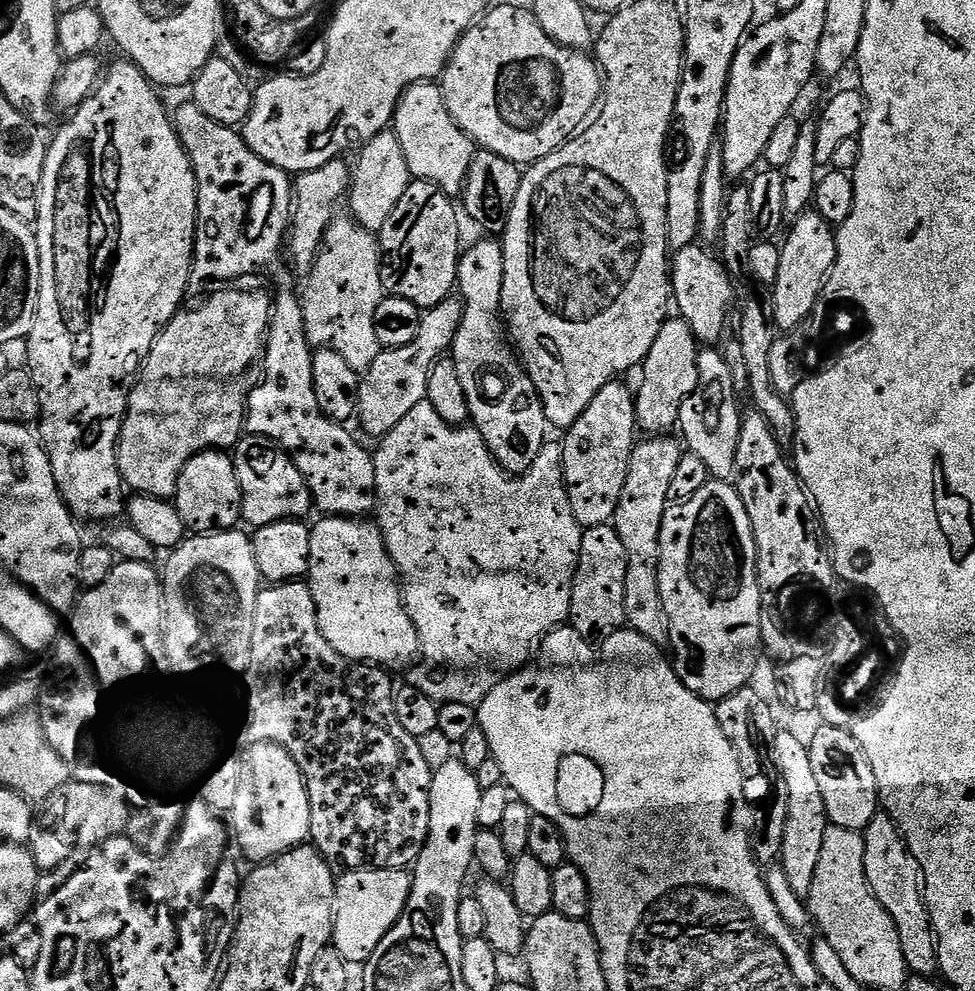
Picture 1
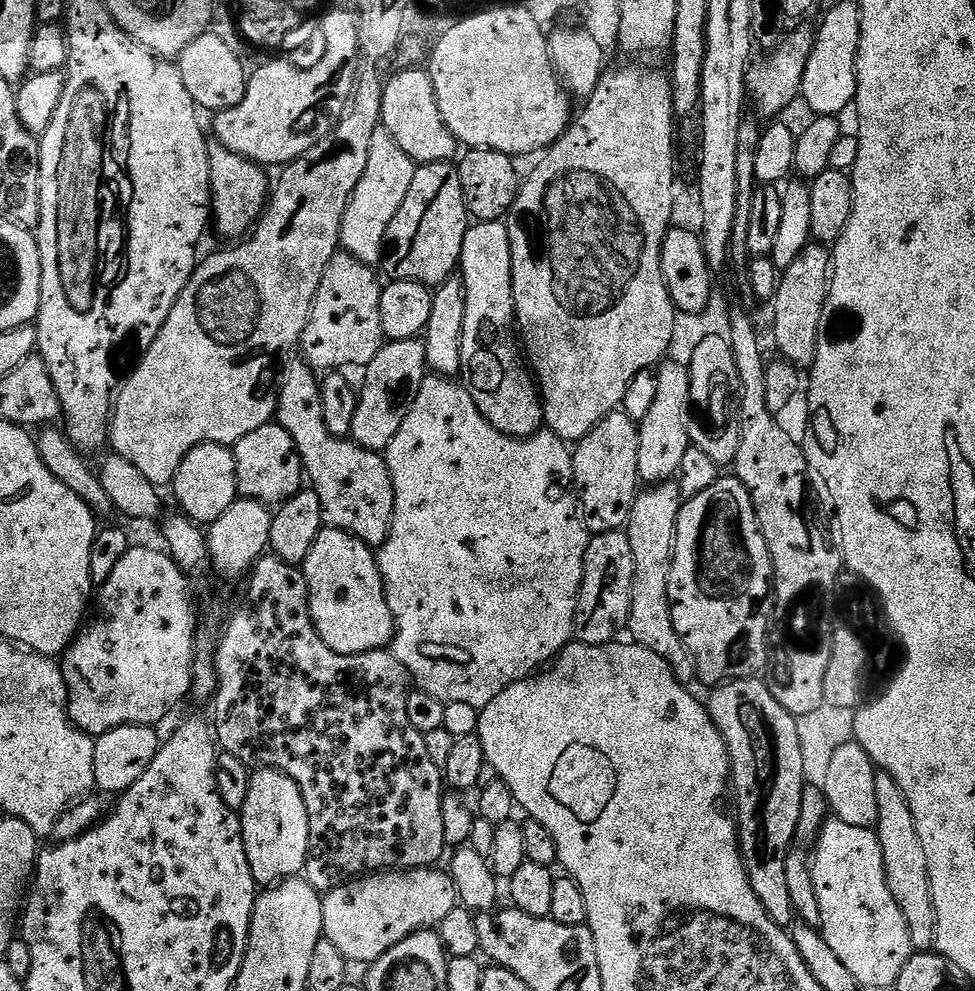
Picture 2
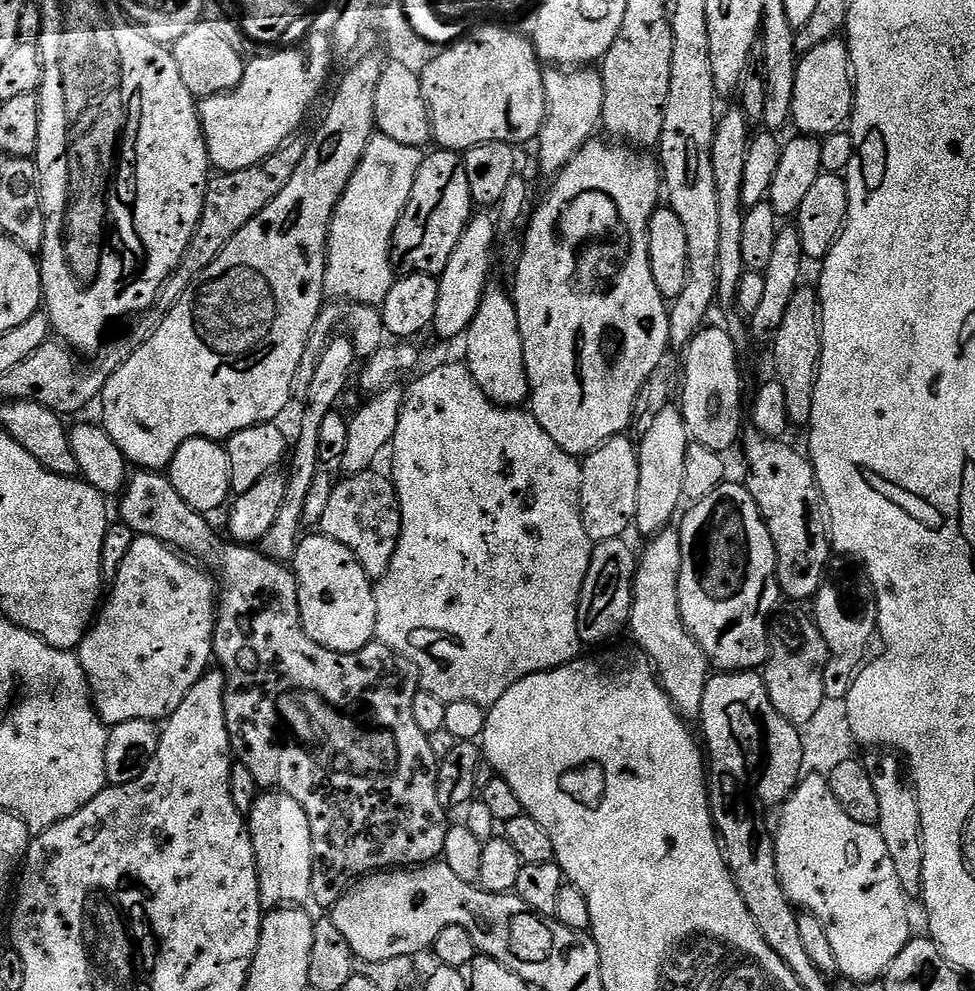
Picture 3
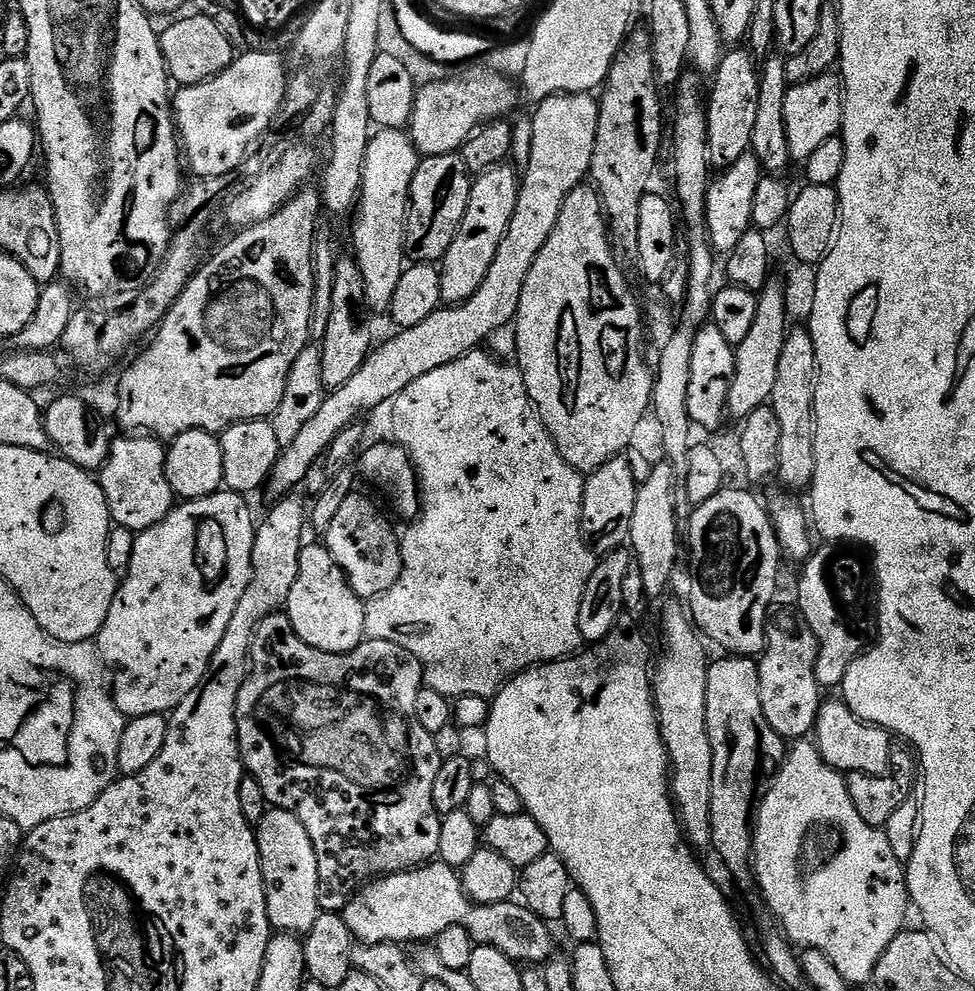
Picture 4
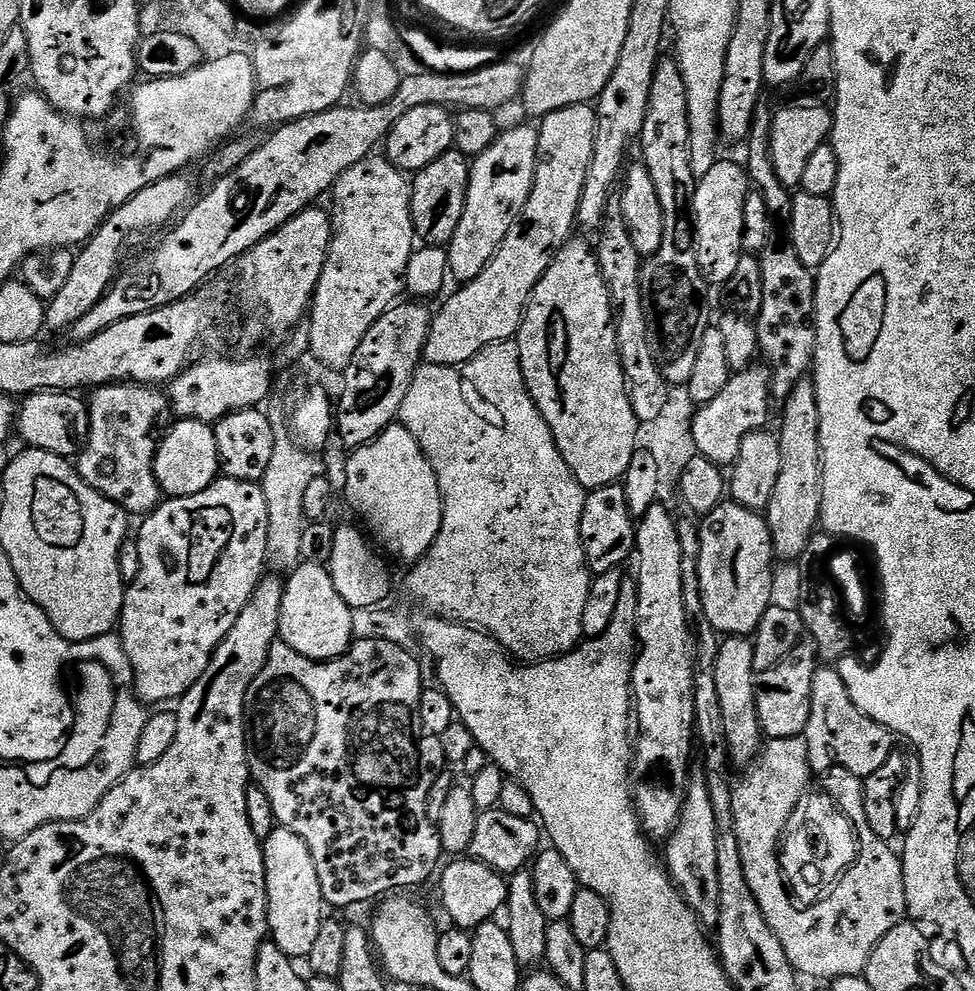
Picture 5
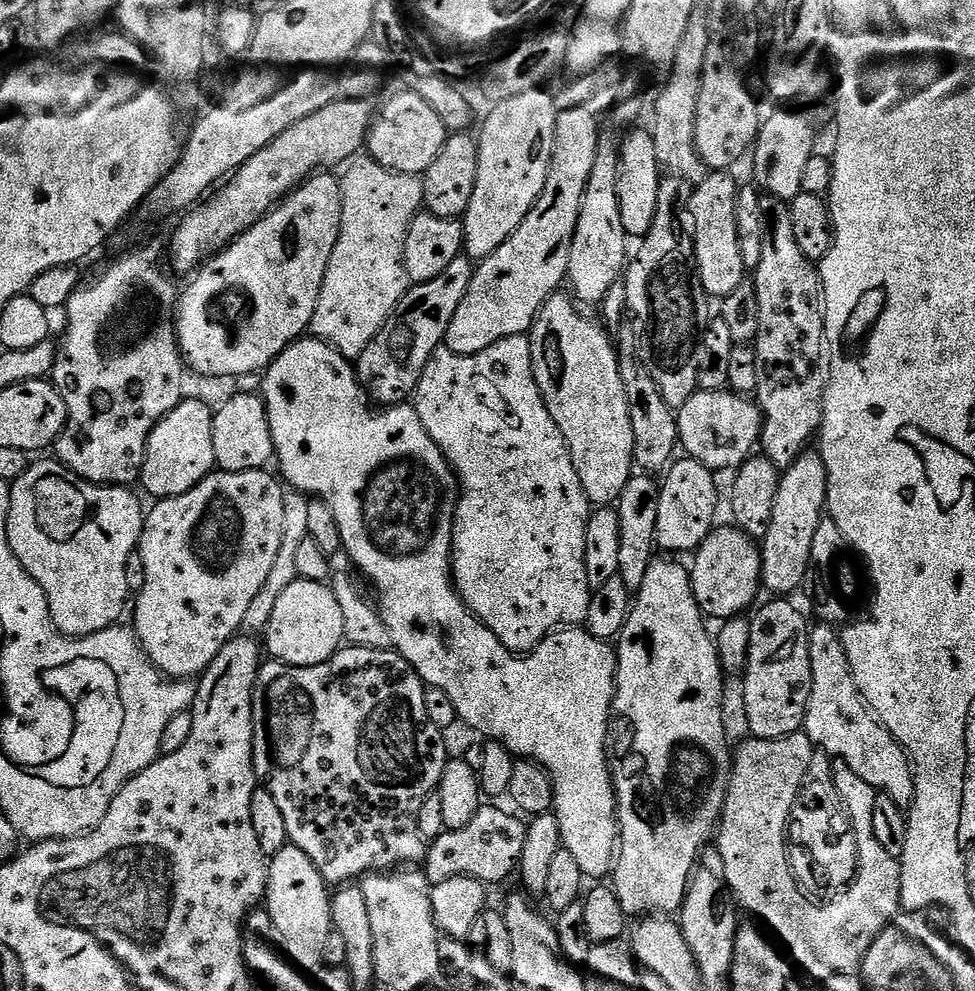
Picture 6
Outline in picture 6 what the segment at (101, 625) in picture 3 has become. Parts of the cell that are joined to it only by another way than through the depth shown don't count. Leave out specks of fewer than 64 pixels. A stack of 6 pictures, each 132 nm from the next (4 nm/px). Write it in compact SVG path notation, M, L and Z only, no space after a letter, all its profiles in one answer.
M216 470L213 471L211 476L207 476L207 478L205 478L205 480L201 482L201 484L194 486L186 494L175 496L174 498L170 498L169 500L156 500L155 503L153 503L153 508L150 508L150 511L147 513L144 522L144 532L140 536L140 542L138 545L138 551L142 556L143 565L145 567L146 582L145 586L142 587L140 593L135 597L136 624L134 623L134 631L136 633L136 639L140 641L140 647L144 649L146 655L148 655L149 658L152 659L153 664L155 664L156 667L159 668L165 676L169 678L196 678L203 674L204 671L206 671L206 669L210 666L210 662L214 662L214 658L218 653L220 653L222 646L226 646L229 640L231 640L233 636L237 635L237 633L239 633L241 629L244 628L244 619L246 618L246 614L250 610L250 602L254 602L255 596L258 595L258 590L262 590L262 586L266 586L266 578L270 578L272 576L270 574L270 569L272 569L274 566L274 558L278 558L278 546L282 546L282 534L284 533L284 531L282 530L282 498L284 497L286 490L283 485L282 487L280 486L281 481L277 479L275 475L273 475L274 477L272 477L270 473L271 471L268 470L257 470L254 472L221 472L219 470Z

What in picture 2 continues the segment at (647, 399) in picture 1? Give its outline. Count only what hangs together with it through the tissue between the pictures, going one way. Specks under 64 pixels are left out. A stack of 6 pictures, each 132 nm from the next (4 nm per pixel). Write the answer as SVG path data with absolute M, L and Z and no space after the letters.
M664 362L655 373L657 393L651 403L650 412L638 424L640 449L638 450L638 470L645 485L655 486L671 481L679 473L682 458L690 446L688 426L693 415L692 377L689 369L682 365Z

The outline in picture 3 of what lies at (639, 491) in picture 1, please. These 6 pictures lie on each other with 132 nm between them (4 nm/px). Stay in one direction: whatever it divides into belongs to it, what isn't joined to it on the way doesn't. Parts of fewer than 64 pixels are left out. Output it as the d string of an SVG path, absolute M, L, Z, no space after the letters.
M669 526L645 544L648 545L644 553L639 553L636 576L632 579L632 609L627 627L630 632L632 628L635 647L648 657L664 693L672 699L676 711L685 721L692 722L702 710L702 694L706 694L710 665L696 639L684 627L678 606L678 578L682 566L680 533L675 527Z

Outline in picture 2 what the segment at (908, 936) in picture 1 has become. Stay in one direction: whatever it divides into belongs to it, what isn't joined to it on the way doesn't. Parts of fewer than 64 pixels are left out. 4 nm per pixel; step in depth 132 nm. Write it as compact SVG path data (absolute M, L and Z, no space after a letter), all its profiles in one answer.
M877 771L874 791L878 794L878 818L875 834L882 846L882 862L886 870L886 882L890 886L890 894L894 894L894 902L898 902L900 913L904 915L906 926L910 930L910 942L913 949L928 950L936 943L936 911L932 901L932 891L928 881L926 866L926 850L922 850L922 838L918 838L918 830L914 826L914 814L910 814L910 806L894 778L888 772Z

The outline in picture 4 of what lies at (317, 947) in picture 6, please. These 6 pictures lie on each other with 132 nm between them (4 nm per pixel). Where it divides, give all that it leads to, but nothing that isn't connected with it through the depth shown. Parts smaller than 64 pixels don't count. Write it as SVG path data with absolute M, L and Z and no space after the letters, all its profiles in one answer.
M272 808L255 829L258 854L266 894L266 914L273 929L280 934L307 934L320 917L320 879L318 858L306 834L306 826L293 812Z

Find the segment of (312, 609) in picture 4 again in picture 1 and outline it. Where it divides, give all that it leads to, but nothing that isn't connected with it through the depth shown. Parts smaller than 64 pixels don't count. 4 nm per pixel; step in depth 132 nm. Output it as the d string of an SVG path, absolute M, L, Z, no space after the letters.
M333 514L325 515L320 519L324 520L320 520L317 524L313 523L311 525L310 566L308 567L306 583L312 590L312 597L316 603L316 621L322 630L322 634L326 638L326 642L330 642L330 646L334 646L334 650L338 650L338 654L342 654L350 661L379 666L385 670L404 667L404 669L407 669L409 665L417 659L420 651L420 631L416 628L416 624L410 618L410 614L404 605L402 581L397 573L396 564L392 561L391 554L388 553L388 546L384 541L383 532L380 531L379 523L372 521L371 524L368 518L353 518L350 516L336 516Z

